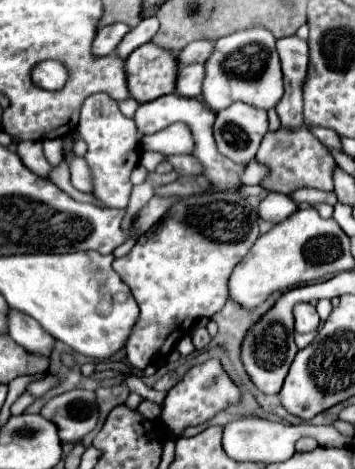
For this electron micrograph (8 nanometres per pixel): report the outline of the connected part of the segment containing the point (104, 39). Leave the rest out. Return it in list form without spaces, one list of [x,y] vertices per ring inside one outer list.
[[[108,24],[108,26],[100,28],[92,42],[92,54],[94,56],[110,56],[128,30],[130,28],[126,24]]]

